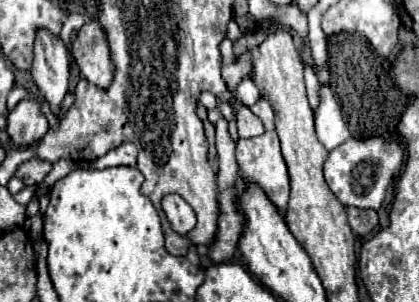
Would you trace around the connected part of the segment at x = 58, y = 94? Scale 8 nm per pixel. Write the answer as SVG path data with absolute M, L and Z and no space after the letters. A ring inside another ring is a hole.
M47 30L37 32L31 76L59 118L61 102L69 90L69 54L59 36L51 36Z

